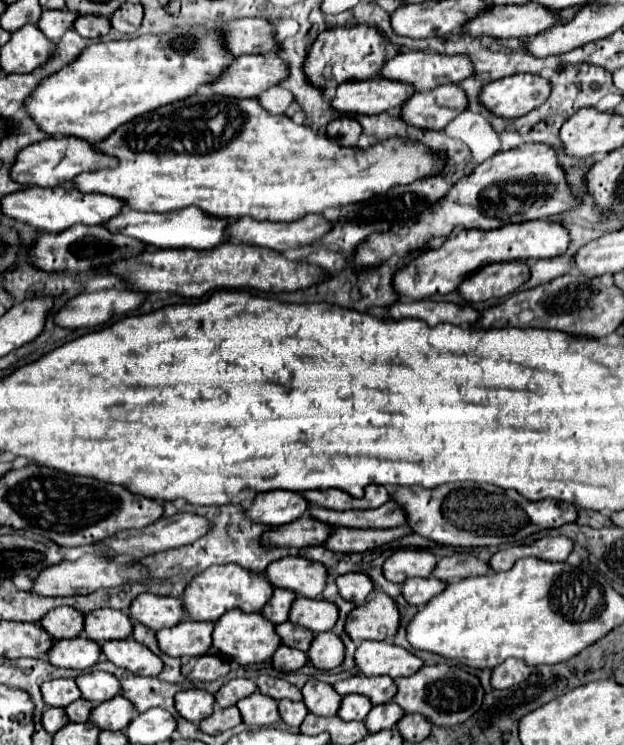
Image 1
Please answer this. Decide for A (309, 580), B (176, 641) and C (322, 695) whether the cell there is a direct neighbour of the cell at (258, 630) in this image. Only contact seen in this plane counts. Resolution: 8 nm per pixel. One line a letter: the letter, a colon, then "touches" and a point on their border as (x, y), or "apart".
A: apart
B: touches (211, 635)
C: apart

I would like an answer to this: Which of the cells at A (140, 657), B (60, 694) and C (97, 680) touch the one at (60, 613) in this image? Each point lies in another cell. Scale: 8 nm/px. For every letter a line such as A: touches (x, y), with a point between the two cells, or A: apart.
A: apart
B: apart
C: apart

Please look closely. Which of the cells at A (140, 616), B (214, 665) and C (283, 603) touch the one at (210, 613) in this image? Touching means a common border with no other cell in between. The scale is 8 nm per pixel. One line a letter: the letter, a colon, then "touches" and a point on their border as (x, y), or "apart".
A: touches (183, 607)
B: apart
C: touches (268, 600)

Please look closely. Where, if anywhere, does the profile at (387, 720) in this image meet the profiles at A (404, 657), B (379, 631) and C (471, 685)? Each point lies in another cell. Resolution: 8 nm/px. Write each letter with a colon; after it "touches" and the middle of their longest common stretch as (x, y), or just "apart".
A: apart
B: apart
C: touches (399, 706)

